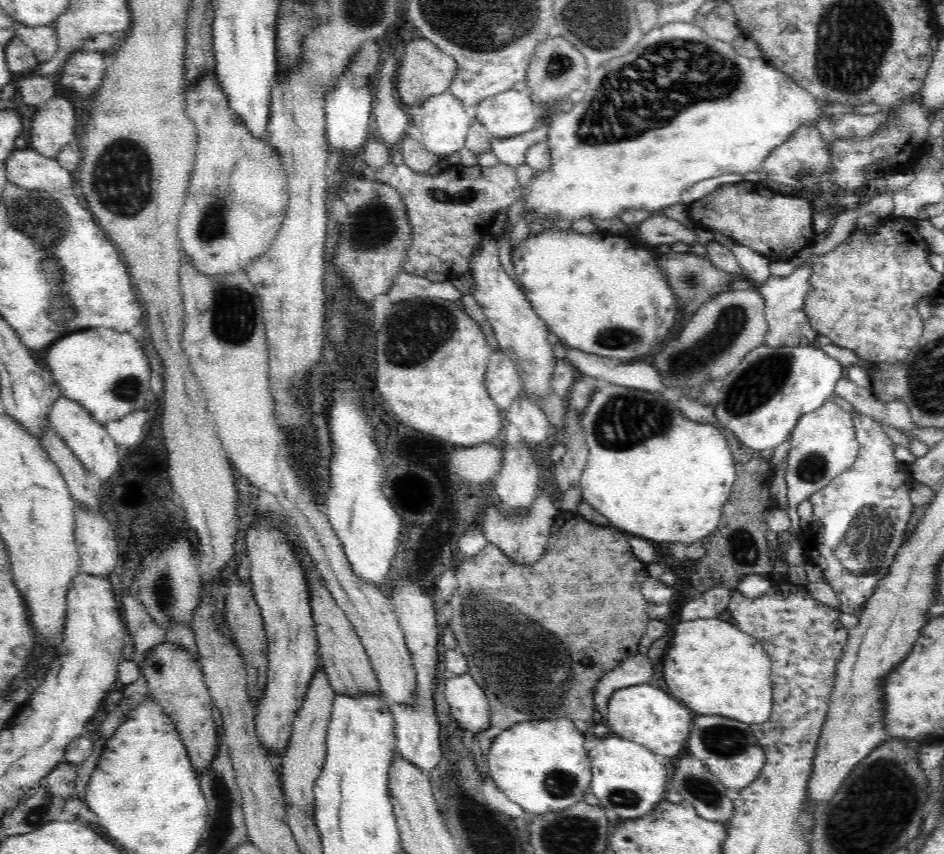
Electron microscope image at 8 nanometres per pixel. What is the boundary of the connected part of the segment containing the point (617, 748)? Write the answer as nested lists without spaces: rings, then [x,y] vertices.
[[[610,736],[602,738],[587,753],[591,763],[589,791],[600,801],[602,808],[619,816],[619,822],[646,816],[666,800],[670,785],[668,772],[662,758],[648,748],[631,740]]]

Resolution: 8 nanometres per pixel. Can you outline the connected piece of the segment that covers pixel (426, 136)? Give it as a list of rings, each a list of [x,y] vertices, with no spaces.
[[[449,91],[426,99],[415,109],[415,113],[412,116],[412,120],[417,123],[417,127],[421,131],[425,148],[442,158],[458,152],[460,148],[464,148],[466,136],[474,120],[471,110],[465,107],[462,101]]]

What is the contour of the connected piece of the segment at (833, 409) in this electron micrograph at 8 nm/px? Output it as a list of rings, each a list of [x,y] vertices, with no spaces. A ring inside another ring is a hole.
[[[832,397],[818,410],[800,416],[790,439],[791,447],[786,458],[786,474],[788,506],[791,510],[814,492],[826,488],[842,472],[846,472],[857,459],[859,442],[855,434],[851,415],[834,403]]]

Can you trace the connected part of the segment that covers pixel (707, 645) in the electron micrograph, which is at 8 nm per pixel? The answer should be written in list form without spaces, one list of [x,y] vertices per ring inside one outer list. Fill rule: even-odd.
[[[714,618],[679,621],[675,624],[672,644],[663,655],[664,680],[668,694],[702,715],[720,715],[753,726],[766,722],[773,709],[771,662],[765,648],[753,636],[742,632],[733,622]]]

